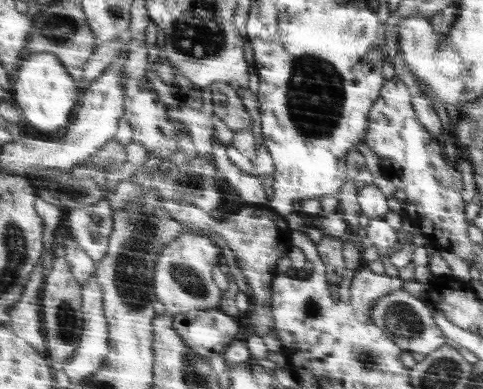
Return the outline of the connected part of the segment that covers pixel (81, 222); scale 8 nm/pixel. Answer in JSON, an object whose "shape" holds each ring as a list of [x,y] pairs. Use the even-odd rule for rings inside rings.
{"shape":[[[104,198],[96,205],[70,211],[67,231],[97,261],[109,252],[115,231],[113,205]]]}

